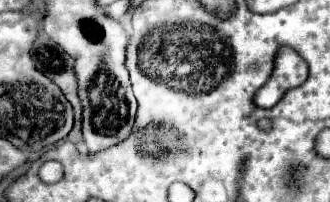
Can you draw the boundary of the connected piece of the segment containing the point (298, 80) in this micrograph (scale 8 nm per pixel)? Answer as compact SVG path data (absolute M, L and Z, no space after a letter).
M281 46L279 54L275 56L275 70L265 86L255 94L255 104L261 108L275 106L287 90L297 88L307 80L307 72L307 62L289 46Z

